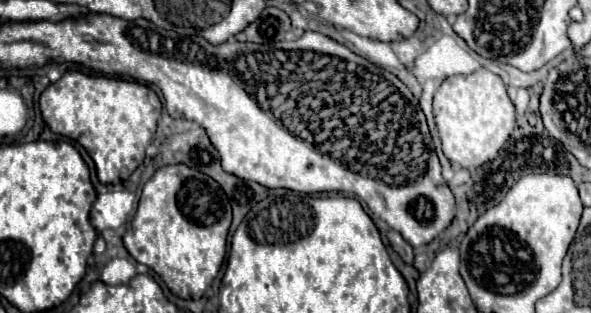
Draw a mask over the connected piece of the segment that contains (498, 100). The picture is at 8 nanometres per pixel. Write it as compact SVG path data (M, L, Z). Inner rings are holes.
M484 67L472 75L448 77L434 95L434 119L442 141L442 153L452 165L464 169L482 167L498 157L514 129L514 117L514 105L506 95L504 83Z

